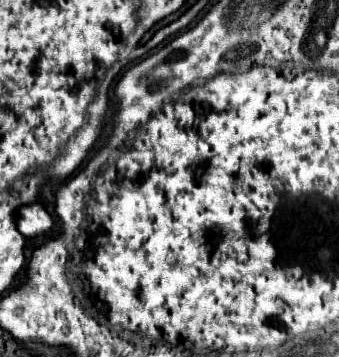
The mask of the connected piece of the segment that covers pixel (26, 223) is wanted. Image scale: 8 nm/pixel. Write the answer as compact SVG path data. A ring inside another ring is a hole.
M30 204L20 208L16 224L20 234L24 234L26 238L36 238L48 234L54 226L54 220L42 204Z

